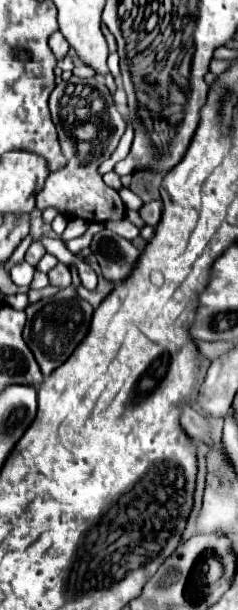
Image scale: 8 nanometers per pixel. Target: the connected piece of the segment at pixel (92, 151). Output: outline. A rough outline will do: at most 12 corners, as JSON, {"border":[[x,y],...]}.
{"border":[[93,79],[57,83],[49,109],[67,165],[37,209],[89,223],[123,219],[97,173],[125,119]]}

